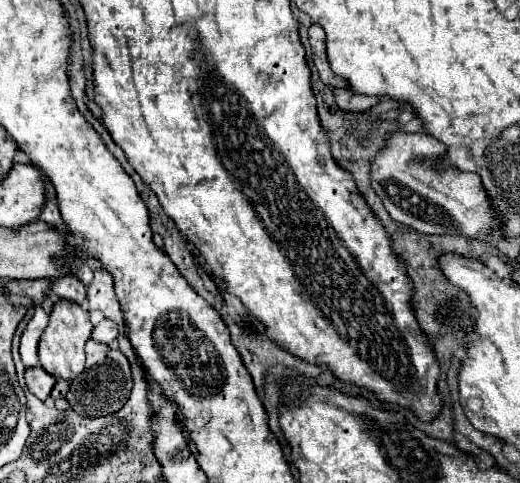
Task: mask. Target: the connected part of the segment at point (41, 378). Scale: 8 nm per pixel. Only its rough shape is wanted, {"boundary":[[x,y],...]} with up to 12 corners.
{"boundary":[[39,366],[25,370],[29,392],[47,400],[55,380]]}

